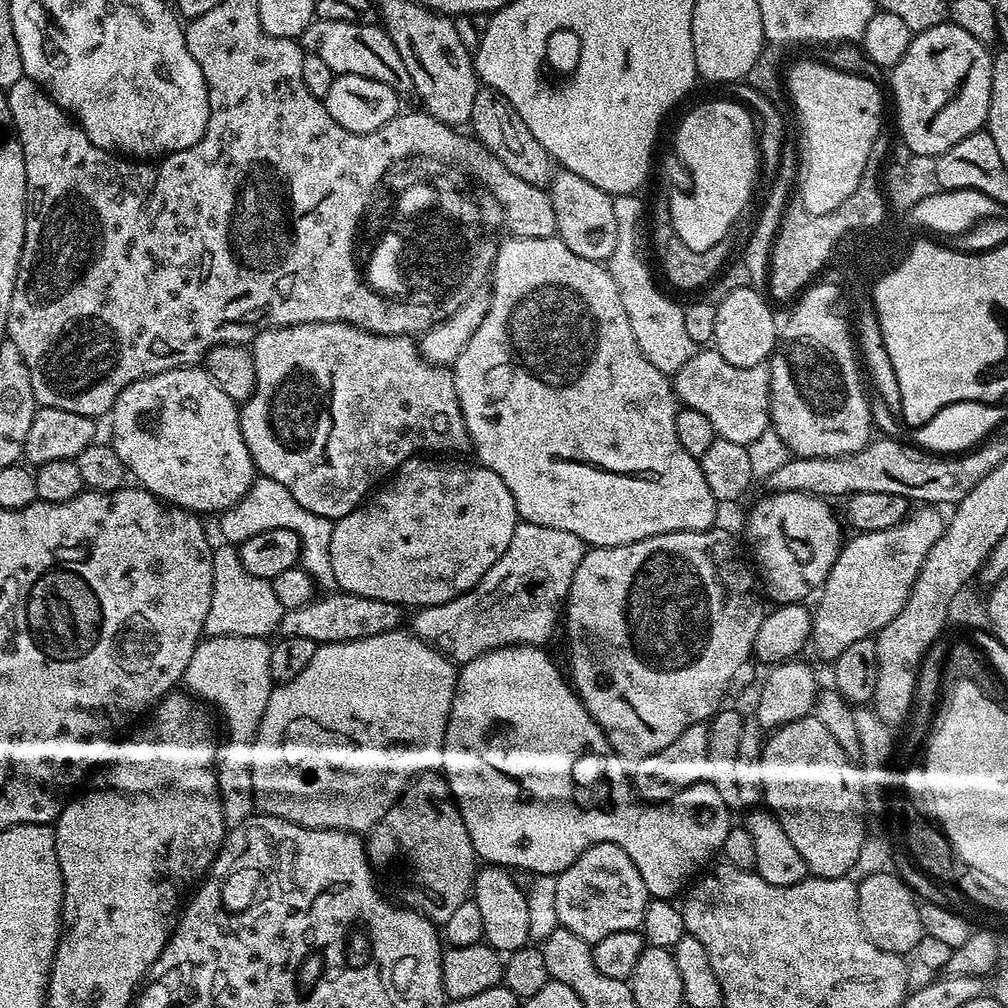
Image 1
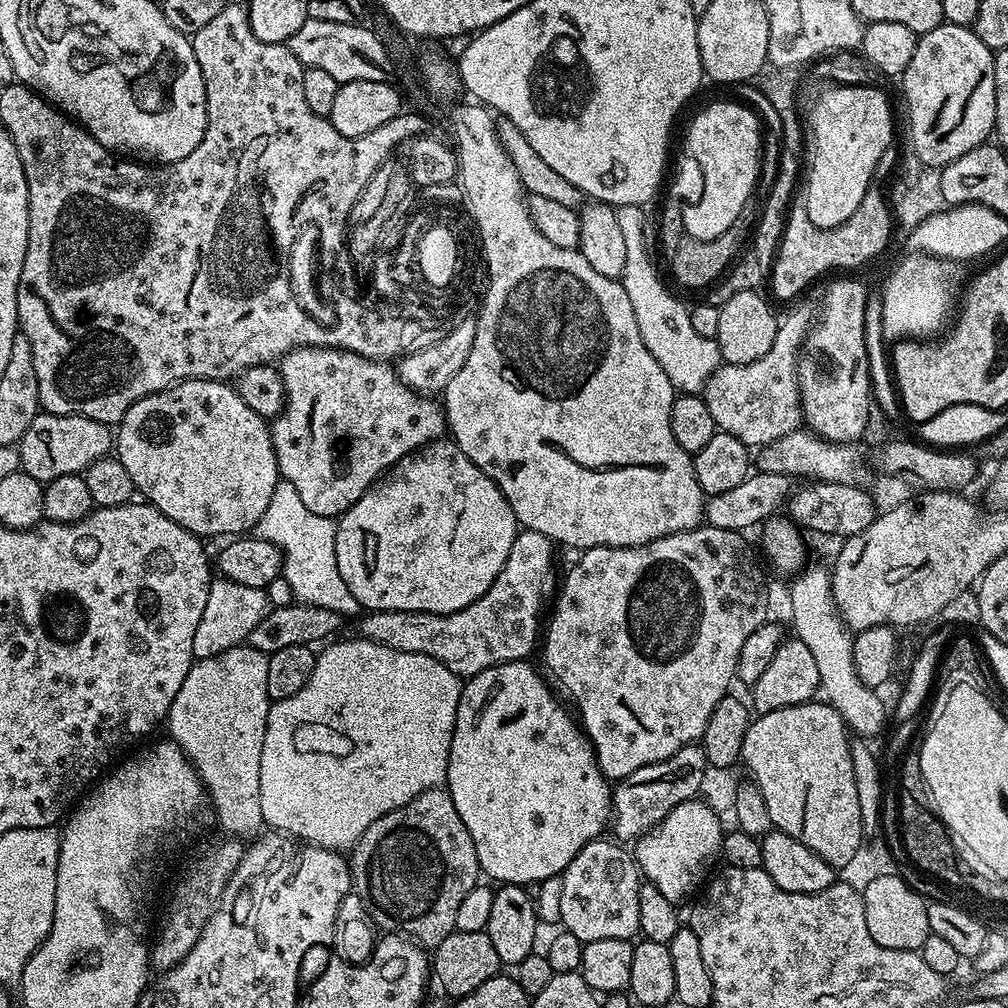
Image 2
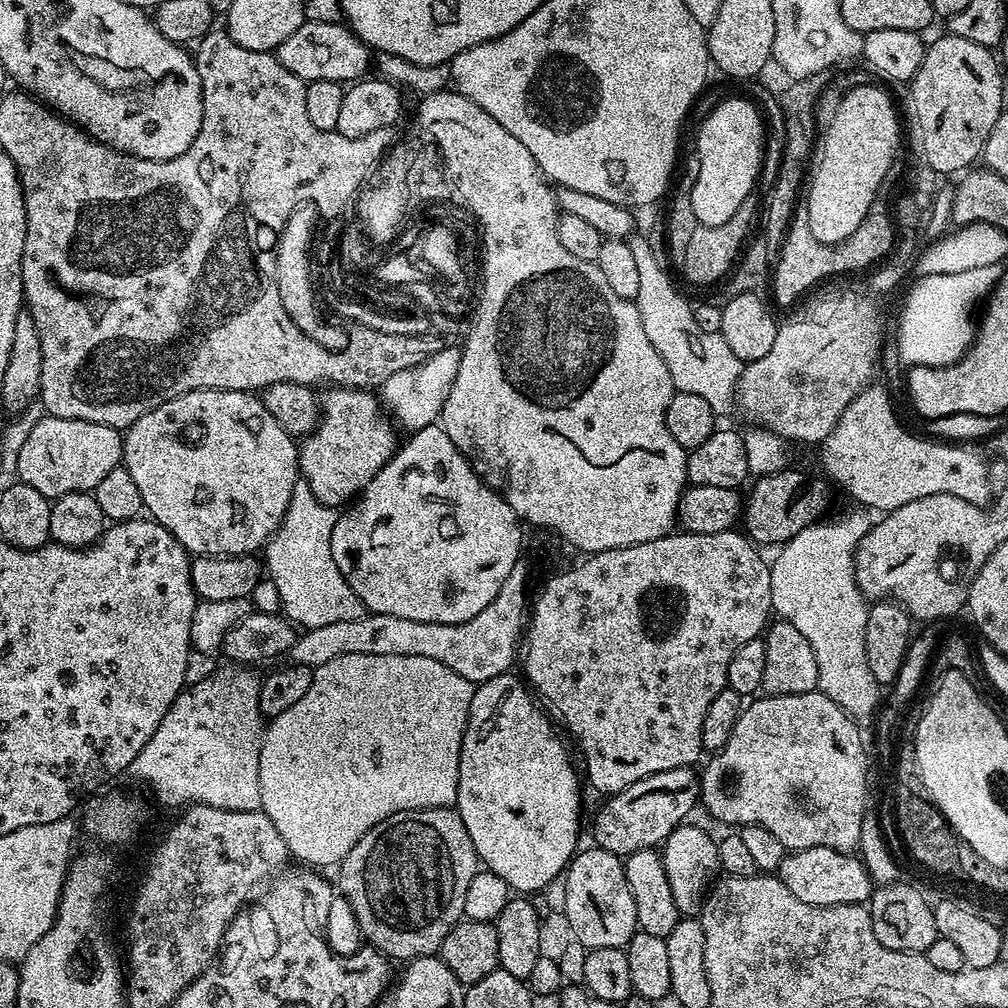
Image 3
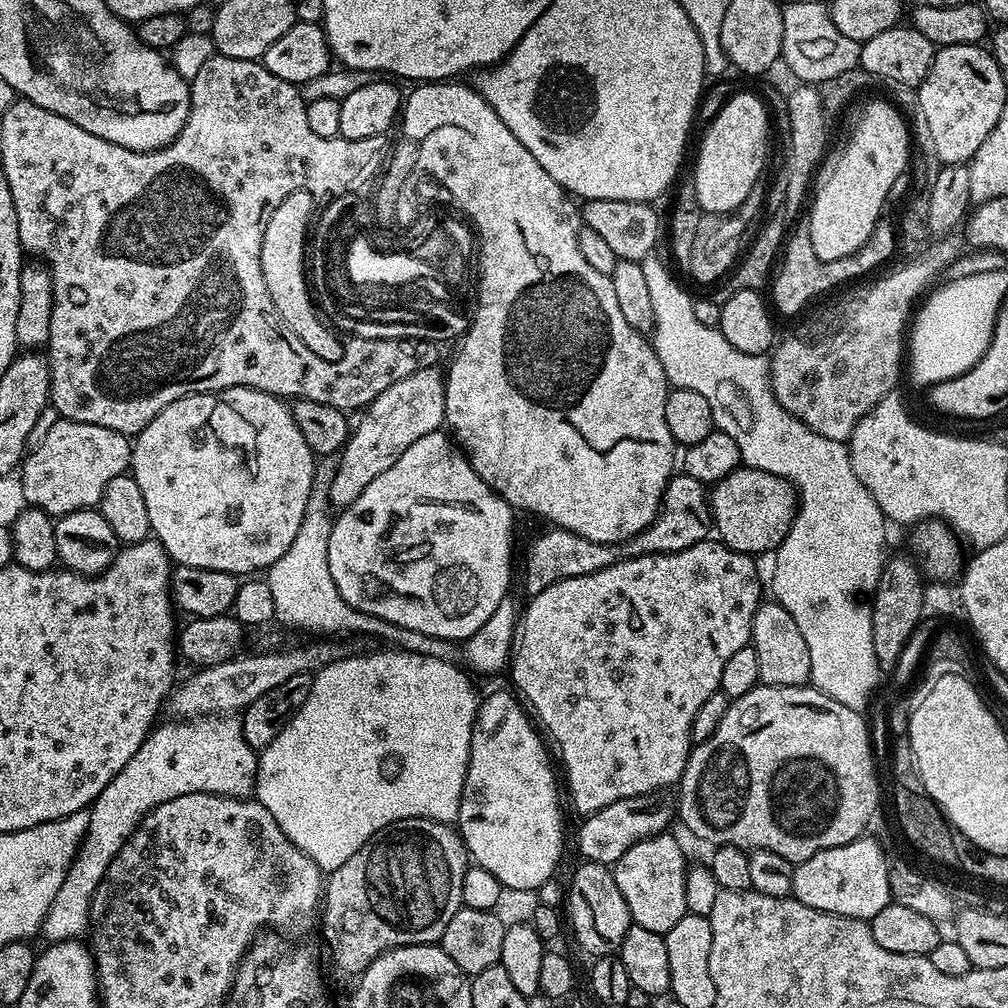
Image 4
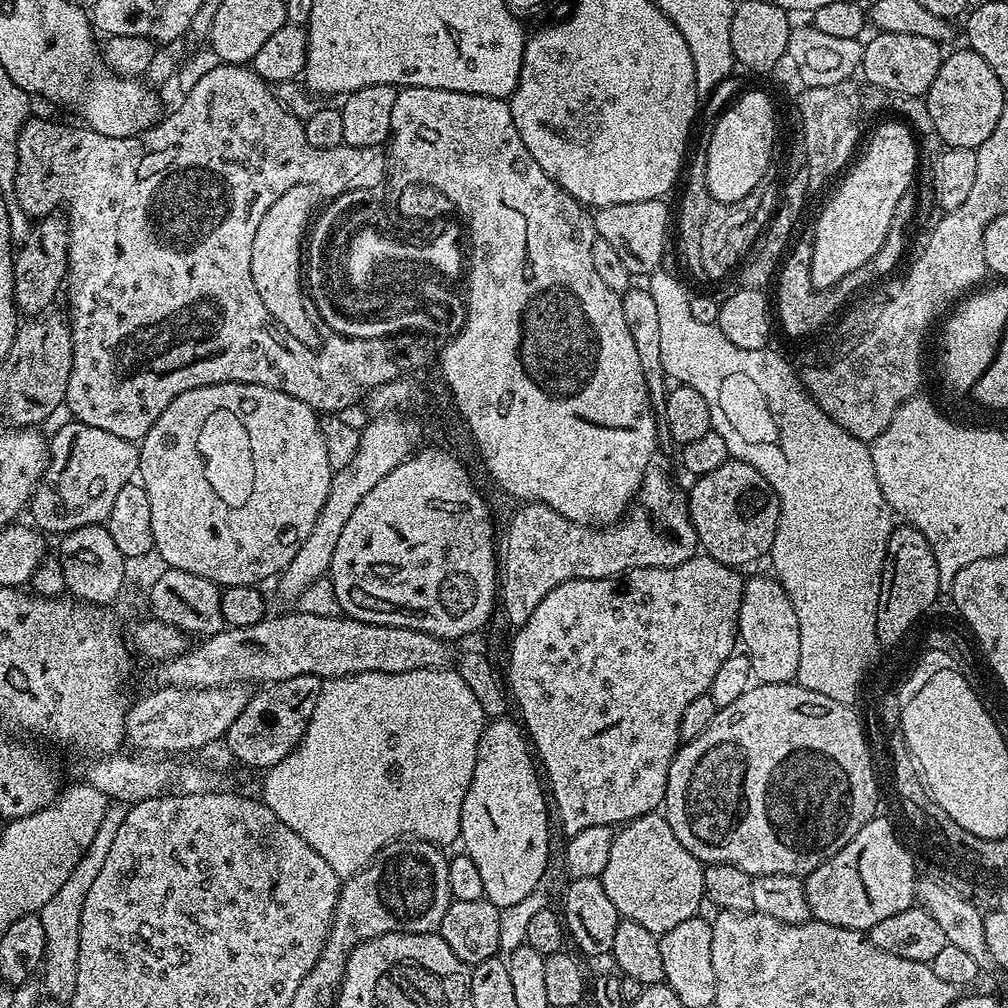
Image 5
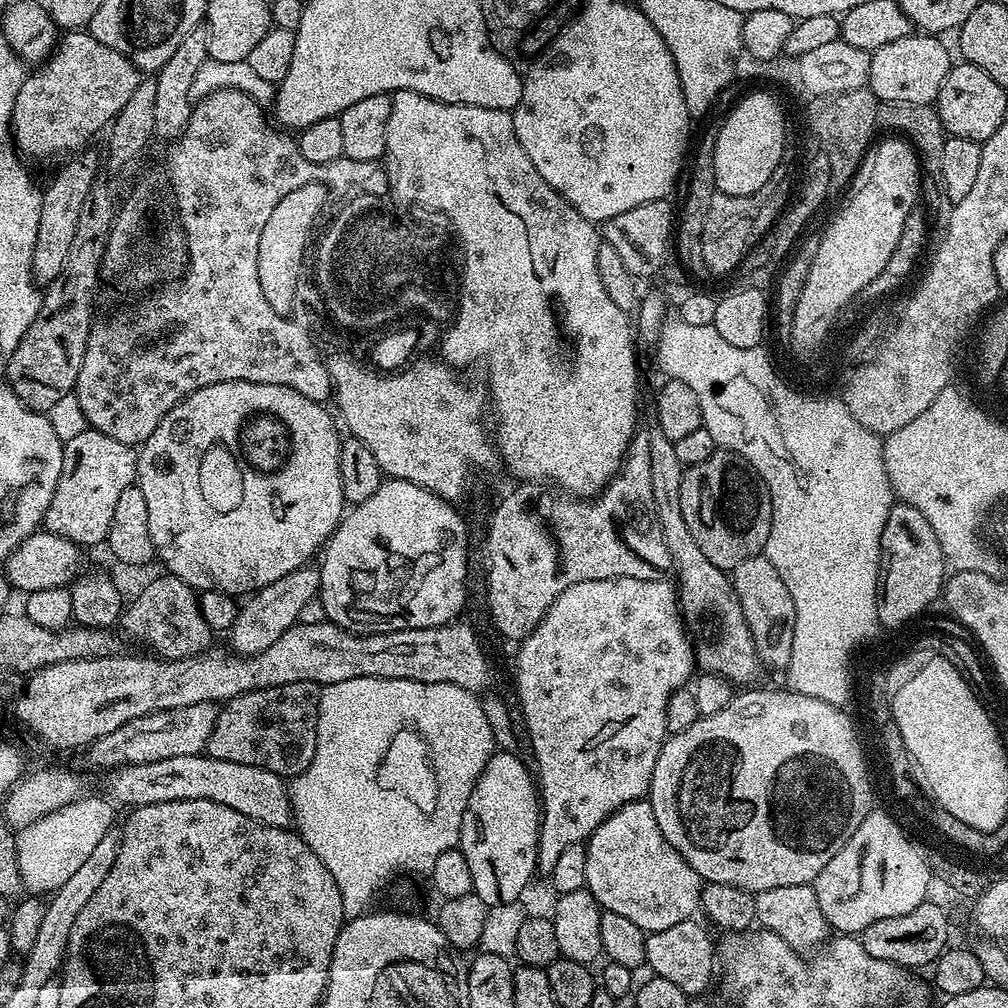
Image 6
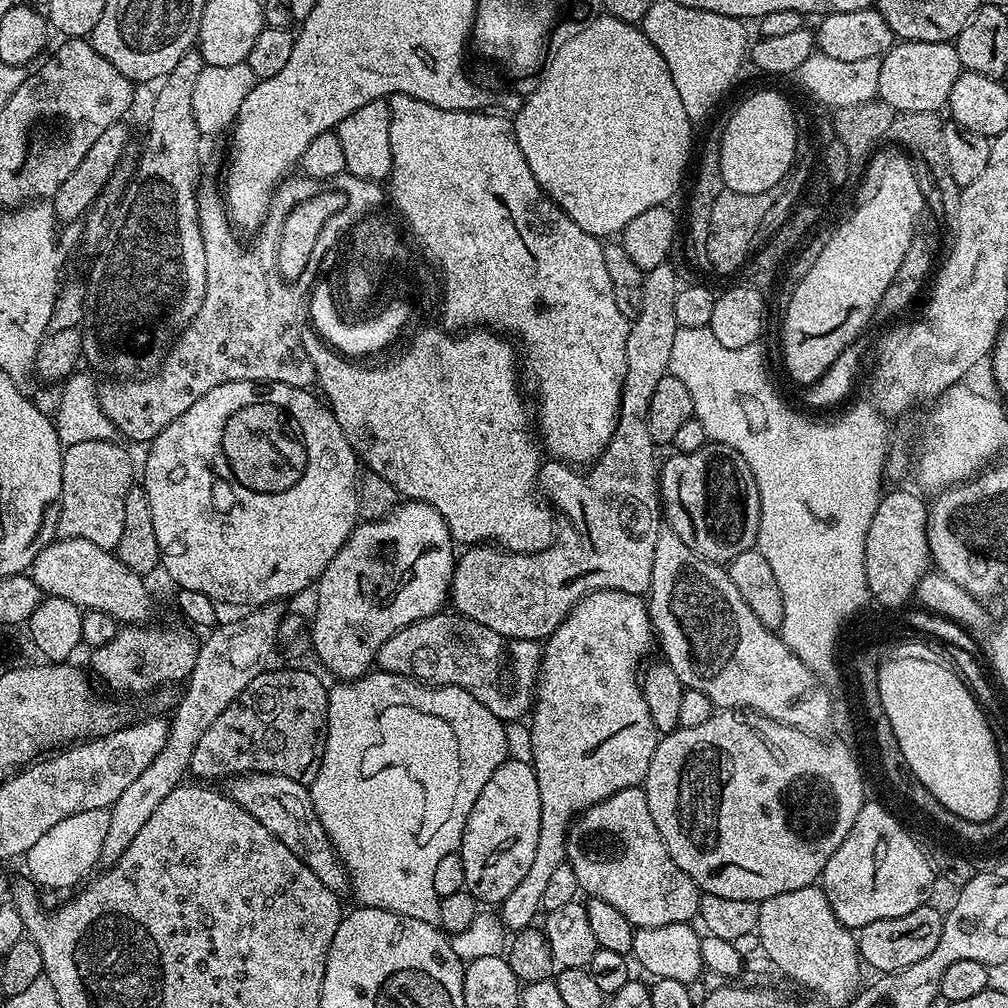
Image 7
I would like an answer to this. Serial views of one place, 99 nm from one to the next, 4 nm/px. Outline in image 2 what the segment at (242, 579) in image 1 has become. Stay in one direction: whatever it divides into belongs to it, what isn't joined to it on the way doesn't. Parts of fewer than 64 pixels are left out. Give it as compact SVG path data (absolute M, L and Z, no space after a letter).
M224 577L213 579L210 594L207 595L206 608L202 612L202 620L194 634L193 657L213 657L214 654L224 653L240 643L245 643L258 622L264 620L271 609L265 589L241 586Z

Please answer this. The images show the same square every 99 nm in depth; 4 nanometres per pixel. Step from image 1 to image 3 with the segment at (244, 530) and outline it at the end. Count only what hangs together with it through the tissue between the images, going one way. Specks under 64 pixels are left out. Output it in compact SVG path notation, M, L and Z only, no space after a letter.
M301 478L294 486L294 494L290 494L290 504L278 530L262 552L267 579L272 580L274 586L278 586L278 594L282 594L283 615L304 630L362 618L369 613L362 598L358 598L350 582L346 582L342 570L338 570L338 562L334 562L330 534L334 534L337 515L337 509L314 498L314 490Z

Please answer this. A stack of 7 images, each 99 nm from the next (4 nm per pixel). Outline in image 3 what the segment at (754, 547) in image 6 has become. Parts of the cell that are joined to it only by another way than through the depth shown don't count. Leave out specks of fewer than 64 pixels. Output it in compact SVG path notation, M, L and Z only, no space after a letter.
M795 466L757 475L751 481L752 489L749 490L748 496L746 492L746 499L742 504L742 528L748 539L757 546L782 546L787 540L794 538L794 534L817 523L827 513L824 511L832 500L831 494L828 493L829 485L817 476L807 476Z

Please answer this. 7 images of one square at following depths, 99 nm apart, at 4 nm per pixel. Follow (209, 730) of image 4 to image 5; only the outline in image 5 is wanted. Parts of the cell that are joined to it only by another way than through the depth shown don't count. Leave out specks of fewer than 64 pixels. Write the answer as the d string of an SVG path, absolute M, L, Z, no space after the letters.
M120 802L113 803L106 810L106 818L94 836L94 842L84 849L80 855L78 866L62 882L62 890L50 898L40 907L39 917L42 930L46 933L46 946L42 961L42 977L47 995L57 1002L67 1002L72 999L76 985L76 971L78 970L78 954L80 953L80 927L82 926L82 910L86 902L86 894L90 894L90 886L98 879L98 874L106 862L106 854L110 850L110 842L114 842L114 834L118 834L118 826L122 826L122 818L126 811L125 805Z

